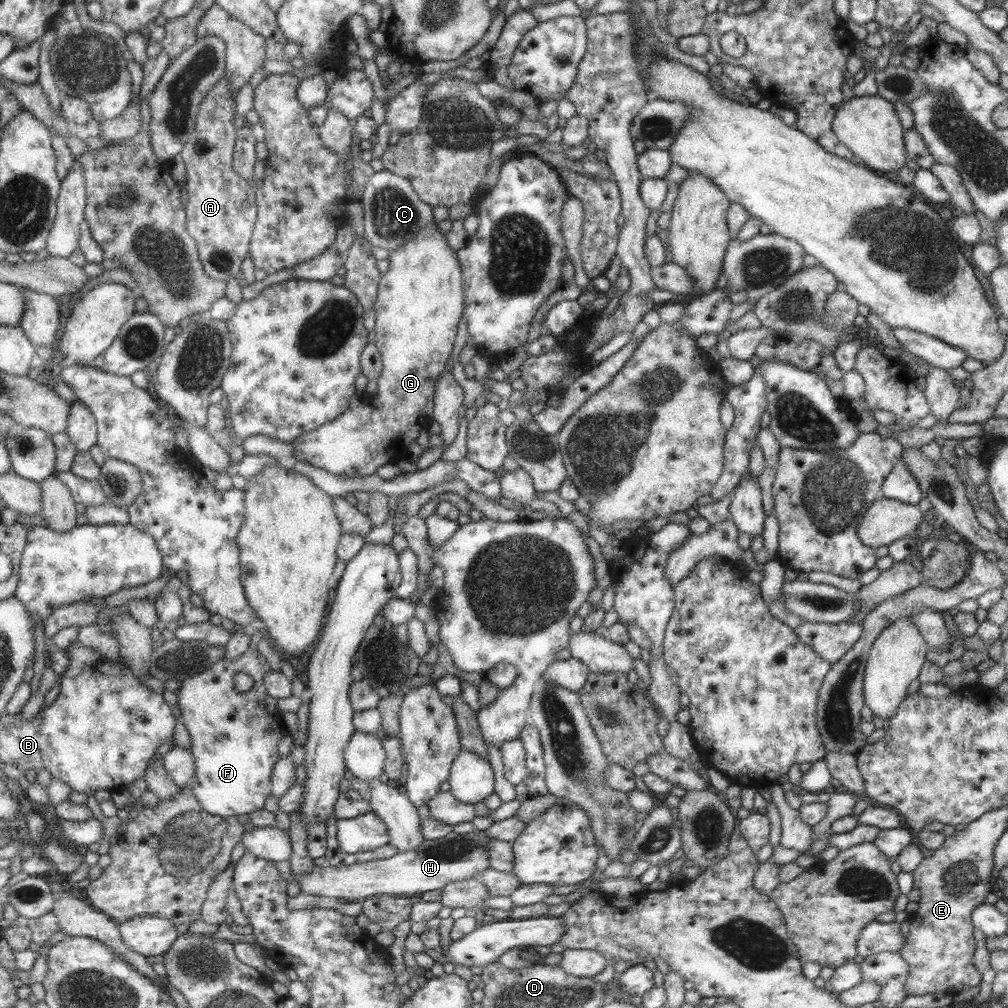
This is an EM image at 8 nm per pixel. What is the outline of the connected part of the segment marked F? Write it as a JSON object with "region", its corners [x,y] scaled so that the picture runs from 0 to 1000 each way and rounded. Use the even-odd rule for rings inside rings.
{"region":[[[246,644],[239,648],[233,655],[219,653],[207,663],[191,669],[179,677],[175,687],[179,712],[184,723],[189,731],[188,746],[193,758],[193,769],[185,782],[197,795],[197,798],[206,807],[213,810],[233,810],[246,808],[253,803],[261,803],[261,796],[267,791],[269,781],[269,766],[277,752],[275,736],[285,726],[278,714],[275,703],[275,693],[267,690],[260,680],[260,671],[269,666],[263,654],[254,646]],[[242,667],[249,672],[251,680],[244,687],[236,687],[231,680],[231,669]]]}

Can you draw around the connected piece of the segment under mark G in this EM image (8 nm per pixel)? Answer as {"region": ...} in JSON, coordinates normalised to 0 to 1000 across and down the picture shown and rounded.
{"region":[[[426,220],[422,223],[422,226],[418,226],[412,234],[408,234],[407,238],[398,242],[395,246],[390,249],[386,249],[384,258],[386,259],[386,268],[379,271],[374,284],[375,290],[373,293],[373,300],[369,308],[372,311],[371,329],[373,337],[371,342],[373,343],[376,351],[378,352],[378,359],[380,365],[378,371],[374,376],[374,387],[373,390],[358,392],[357,397],[351,396],[334,415],[328,417],[308,427],[307,429],[297,432],[289,440],[291,441],[292,447],[294,448],[294,454],[297,457],[303,457],[304,459],[310,460],[311,462],[319,464],[324,468],[330,470],[337,470],[341,473],[359,473],[372,469],[372,466],[380,460],[393,460],[396,456],[404,456],[405,446],[403,445],[408,438],[412,438],[414,432],[418,427],[425,427],[429,415],[430,405],[430,394],[431,394],[431,383],[432,378],[441,368],[441,360],[446,353],[447,347],[449,347],[449,337],[451,337],[451,328],[453,327],[453,321],[457,317],[457,313],[460,313],[461,300],[459,300],[459,280],[457,275],[457,264],[451,256],[451,250],[444,244],[442,234],[439,234],[436,228],[434,228],[433,220]]]}

